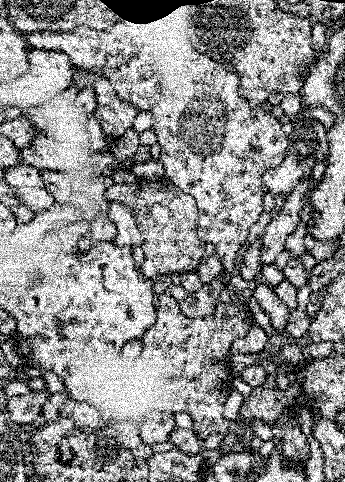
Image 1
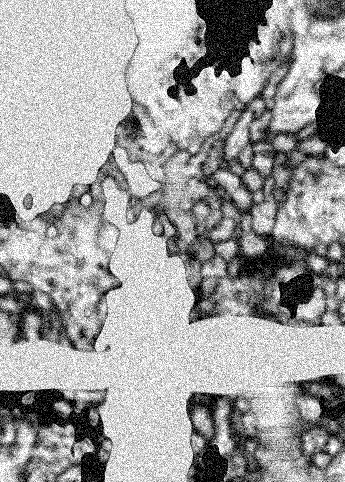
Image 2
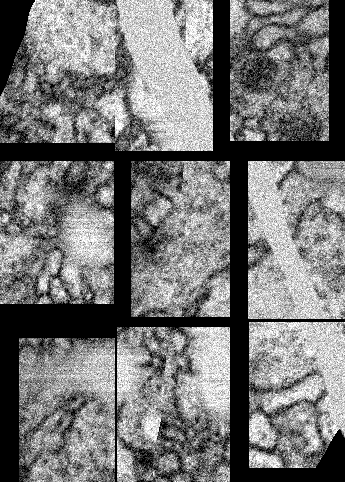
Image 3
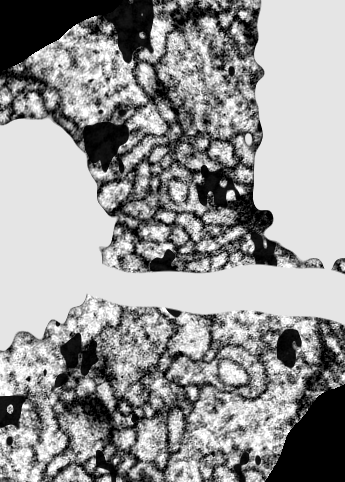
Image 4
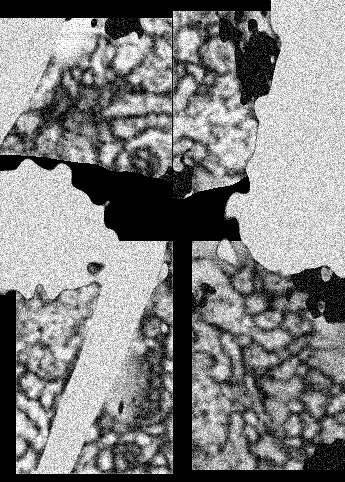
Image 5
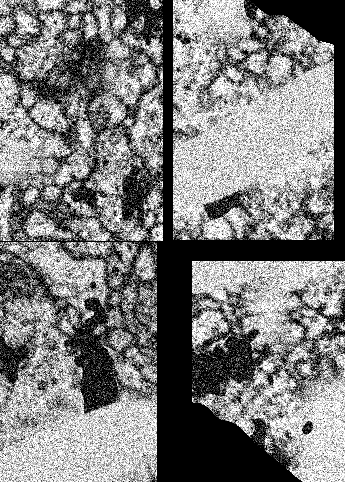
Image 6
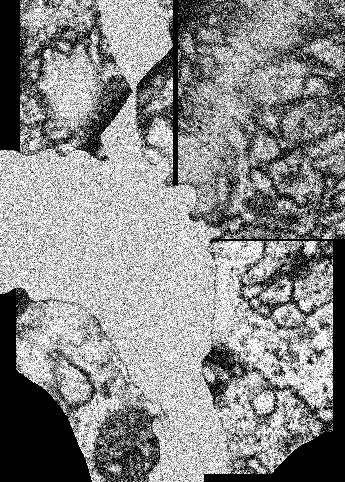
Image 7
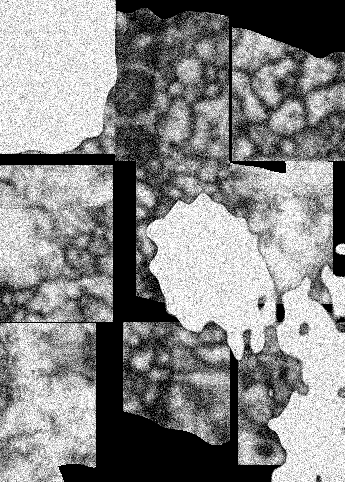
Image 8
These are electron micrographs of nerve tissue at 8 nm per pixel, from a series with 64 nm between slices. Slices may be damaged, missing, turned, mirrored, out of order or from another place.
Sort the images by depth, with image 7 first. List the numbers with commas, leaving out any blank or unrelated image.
7, 5, 4, 6, 2, 1, 3, 8

